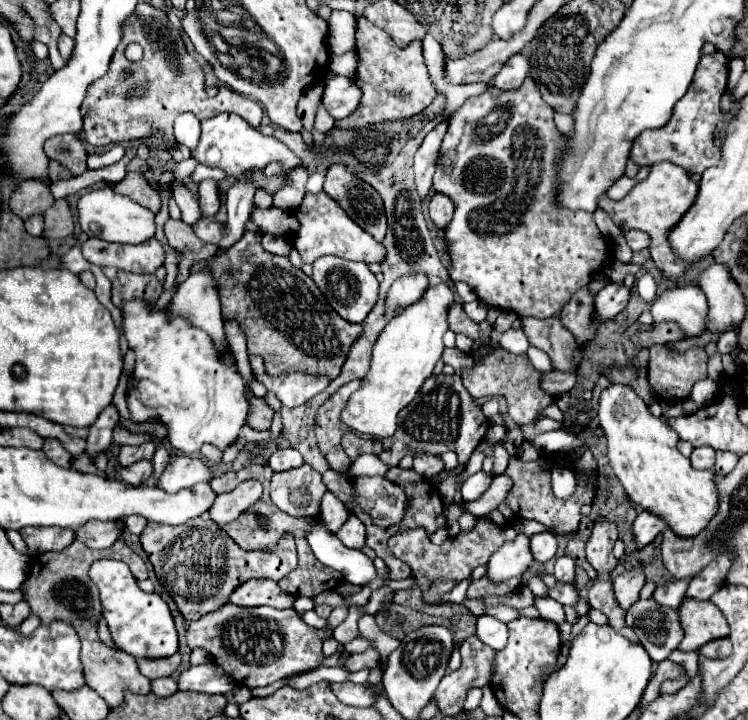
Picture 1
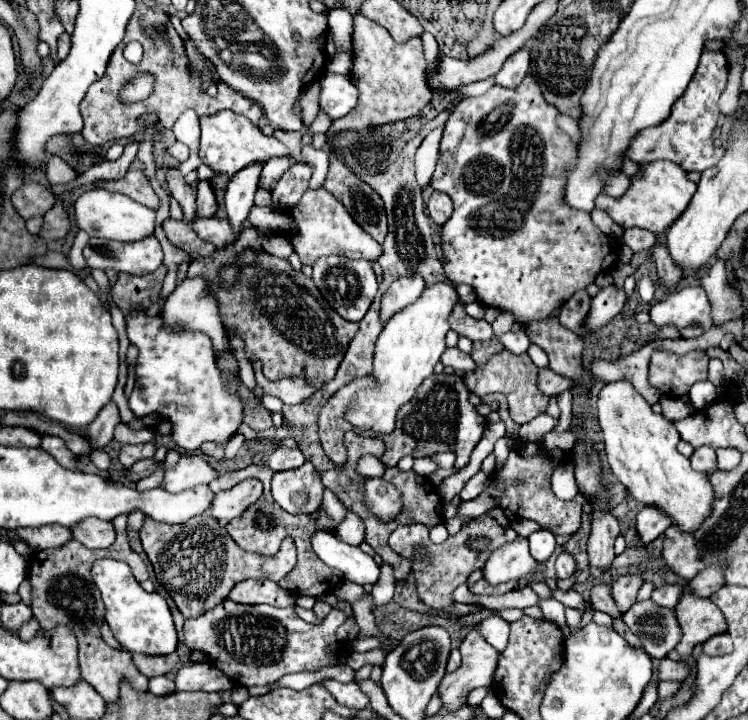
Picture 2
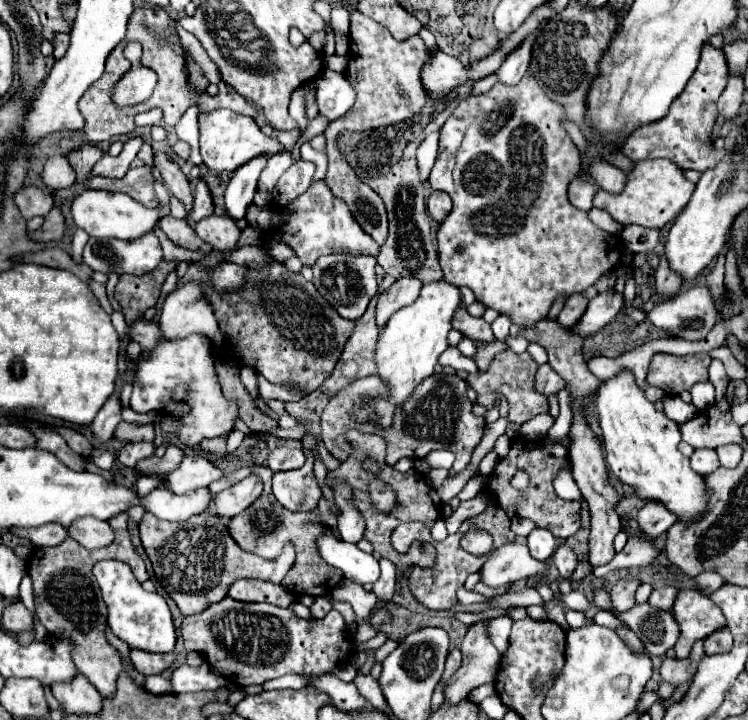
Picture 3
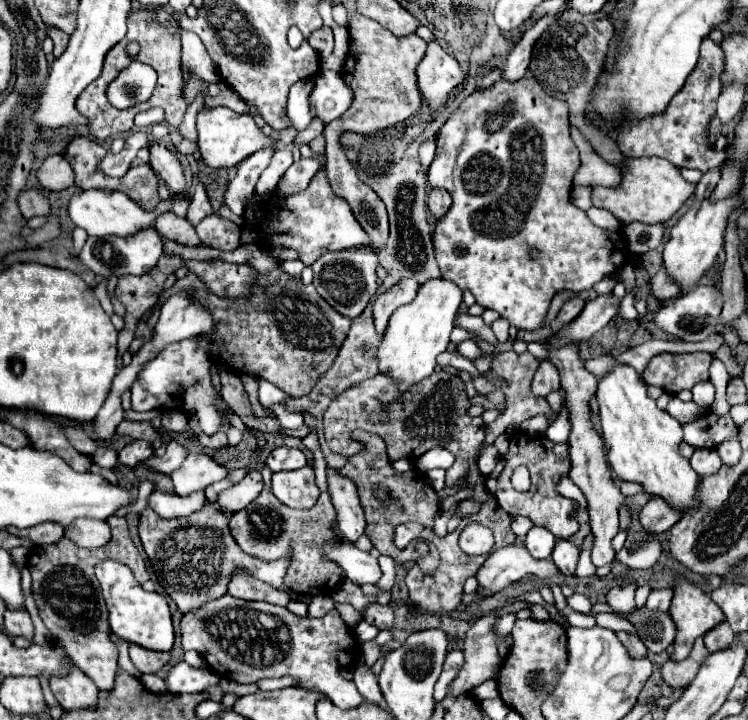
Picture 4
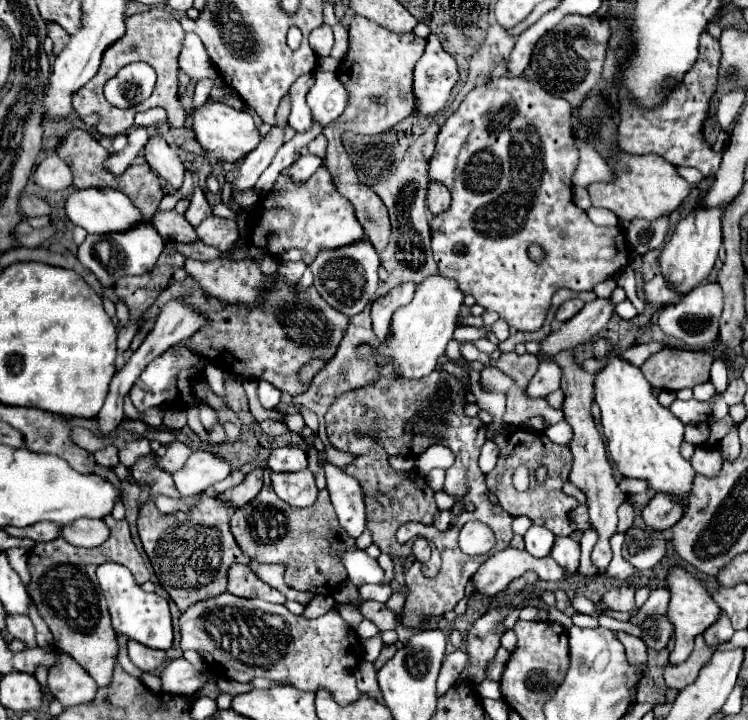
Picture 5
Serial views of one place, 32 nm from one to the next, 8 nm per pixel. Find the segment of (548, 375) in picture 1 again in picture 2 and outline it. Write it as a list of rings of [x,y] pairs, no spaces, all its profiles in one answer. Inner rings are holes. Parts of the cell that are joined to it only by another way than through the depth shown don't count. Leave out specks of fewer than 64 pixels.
[[[540,368],[538,370],[538,390],[544,392],[546,396],[558,396],[560,392],[568,390],[572,386],[572,382],[568,382],[568,378],[552,372],[552,368]]]

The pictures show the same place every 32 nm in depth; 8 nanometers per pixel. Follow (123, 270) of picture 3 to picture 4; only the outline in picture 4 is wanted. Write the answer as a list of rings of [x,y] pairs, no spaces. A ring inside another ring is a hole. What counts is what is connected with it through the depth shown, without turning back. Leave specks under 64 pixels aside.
[[[144,228],[136,234],[130,236],[108,236],[108,238],[96,238],[96,236],[88,236],[84,248],[78,254],[78,260],[88,266],[96,276],[102,276],[104,282],[110,280],[110,276],[126,276],[126,274],[144,274],[150,272],[158,258],[162,256],[162,238],[158,236],[158,232],[154,228]]]

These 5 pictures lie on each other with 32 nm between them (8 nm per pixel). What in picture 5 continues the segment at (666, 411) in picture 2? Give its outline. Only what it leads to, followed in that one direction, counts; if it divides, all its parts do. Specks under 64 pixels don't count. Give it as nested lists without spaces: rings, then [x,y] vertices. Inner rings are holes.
[[[690,398],[690,400],[674,400],[670,404],[670,410],[684,424],[698,424],[700,420],[708,420],[712,416],[712,410],[706,410],[706,402],[700,402],[696,398]]]

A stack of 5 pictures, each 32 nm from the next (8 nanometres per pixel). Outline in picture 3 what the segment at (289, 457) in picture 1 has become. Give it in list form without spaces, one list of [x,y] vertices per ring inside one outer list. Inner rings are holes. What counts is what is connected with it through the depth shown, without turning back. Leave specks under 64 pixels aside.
[[[286,446],[276,448],[268,456],[268,468],[272,468],[272,472],[296,470],[296,468],[302,468],[304,462],[306,462],[306,456],[304,456],[302,450],[292,450],[292,448],[286,448]]]

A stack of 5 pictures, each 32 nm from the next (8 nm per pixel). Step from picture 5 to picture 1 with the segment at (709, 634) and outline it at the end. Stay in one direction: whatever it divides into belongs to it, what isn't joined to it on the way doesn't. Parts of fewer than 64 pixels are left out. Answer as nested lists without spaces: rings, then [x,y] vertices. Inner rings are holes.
[[[716,638],[710,640],[708,644],[704,644],[704,648],[700,648],[700,654],[706,658],[724,658],[732,654],[732,642],[730,638]]]

